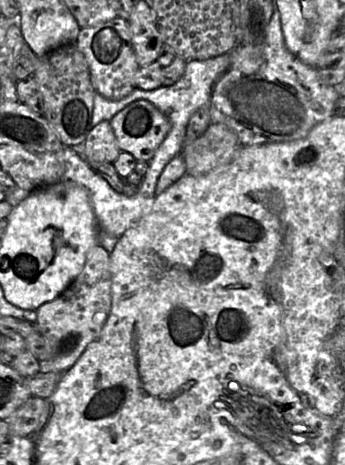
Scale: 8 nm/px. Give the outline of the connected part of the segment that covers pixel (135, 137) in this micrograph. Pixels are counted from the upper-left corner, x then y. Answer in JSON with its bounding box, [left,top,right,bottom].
[109,99,171,162]

